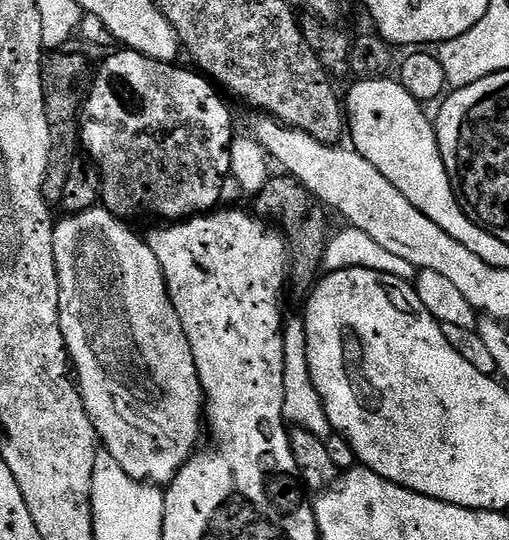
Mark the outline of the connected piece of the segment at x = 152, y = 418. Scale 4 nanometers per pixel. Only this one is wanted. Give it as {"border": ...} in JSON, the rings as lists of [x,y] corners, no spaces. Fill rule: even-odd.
{"border":[[[95,206],[86,211],[82,211],[78,214],[65,215],[64,220],[60,219],[55,223],[53,227],[54,232],[54,256],[55,266],[59,274],[59,324],[62,330],[63,340],[66,342],[68,358],[72,362],[74,369],[74,379],[80,390],[80,397],[82,402],[86,406],[86,414],[90,414],[90,422],[94,426],[99,443],[103,445],[106,451],[112,455],[118,462],[118,466],[122,466],[122,470],[126,470],[126,474],[130,474],[130,478],[135,480],[143,480],[147,483],[157,486],[167,486],[172,483],[172,480],[180,473],[180,468],[188,460],[192,459],[194,453],[197,451],[198,445],[196,443],[200,440],[200,428],[202,432],[202,413],[204,412],[204,391],[200,385],[200,379],[198,378],[198,370],[196,369],[196,363],[194,362],[194,354],[190,350],[190,342],[186,338],[186,330],[182,330],[182,322],[178,322],[178,314],[174,310],[174,306],[170,302],[170,294],[168,293],[168,287],[166,286],[164,271],[161,268],[161,263],[158,262],[157,256],[152,250],[150,250],[147,241],[136,233],[132,232],[131,228],[125,221],[118,219],[112,212],[102,206]]]}

